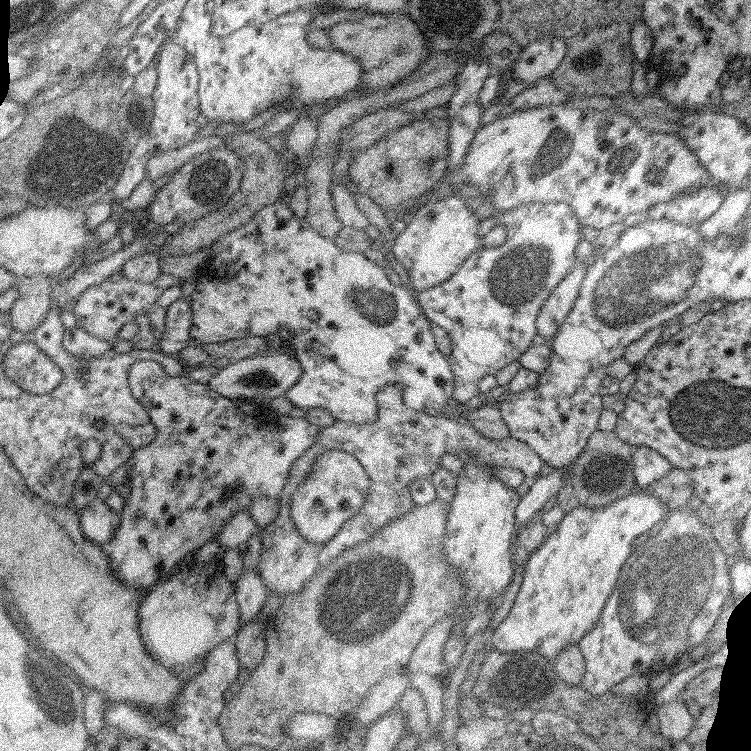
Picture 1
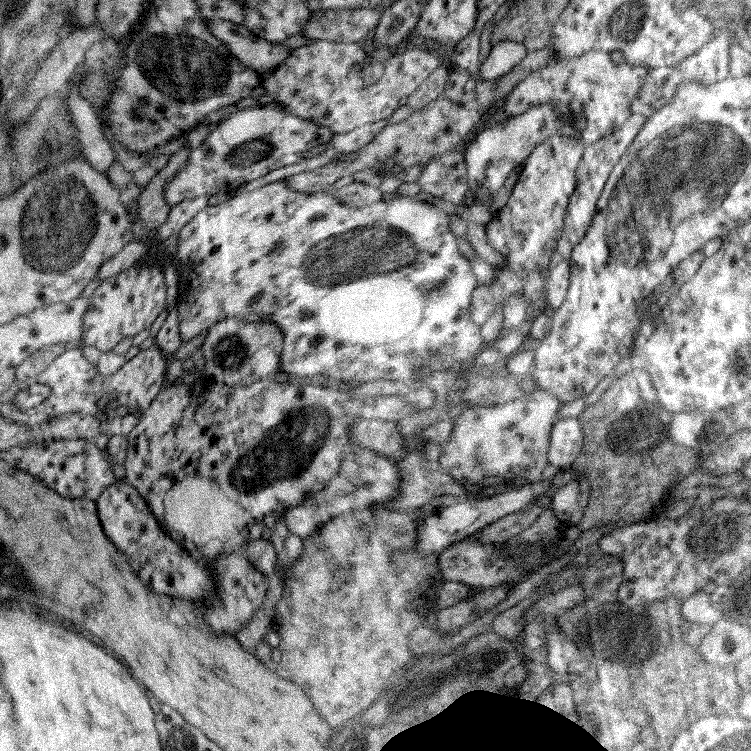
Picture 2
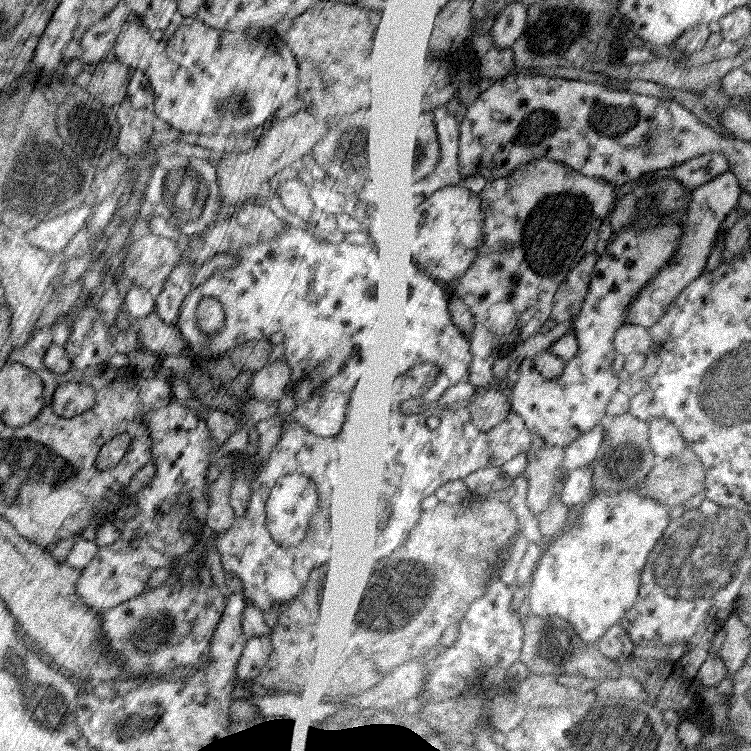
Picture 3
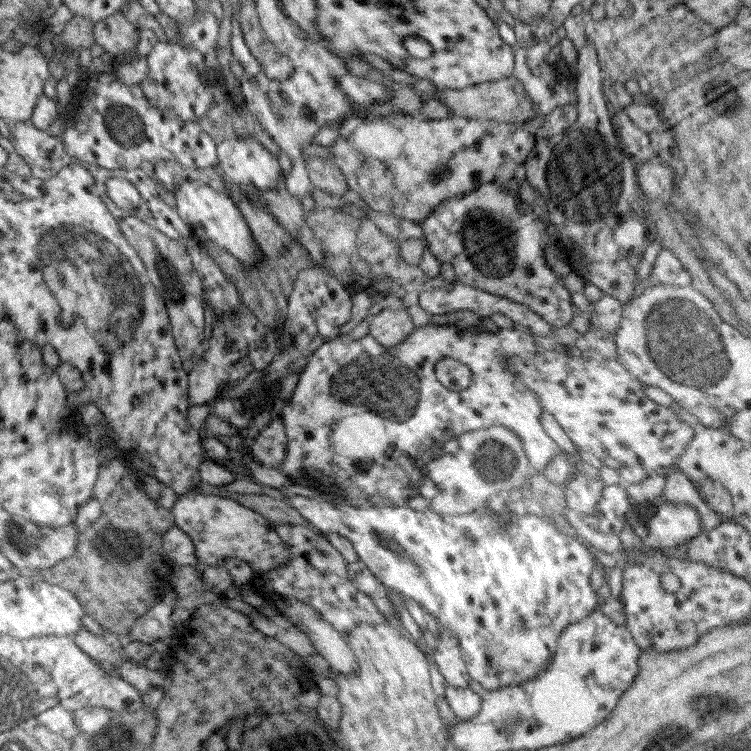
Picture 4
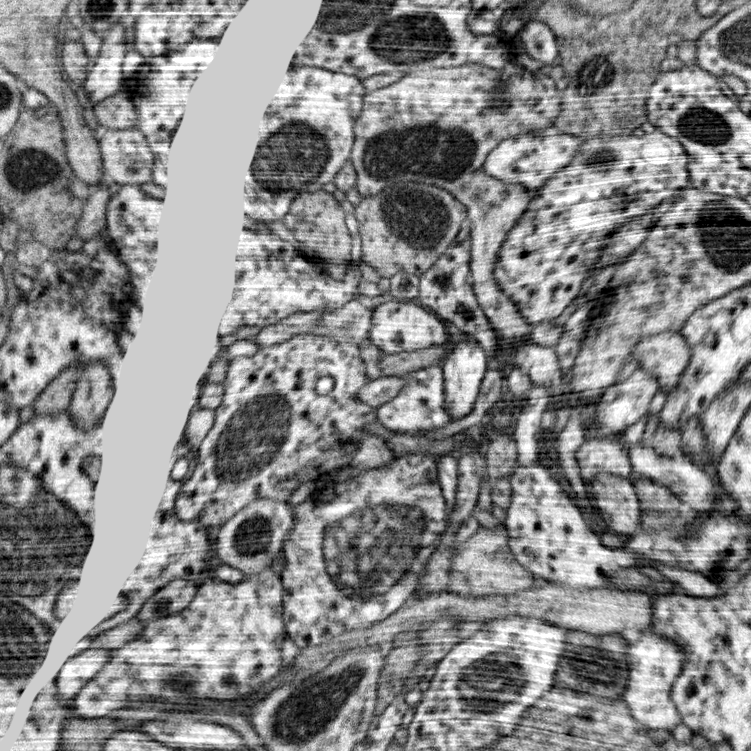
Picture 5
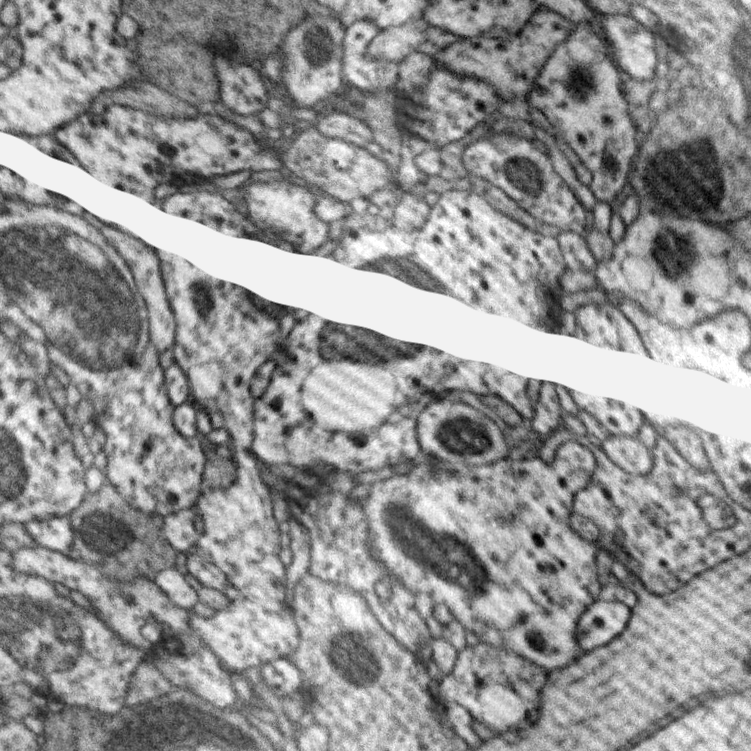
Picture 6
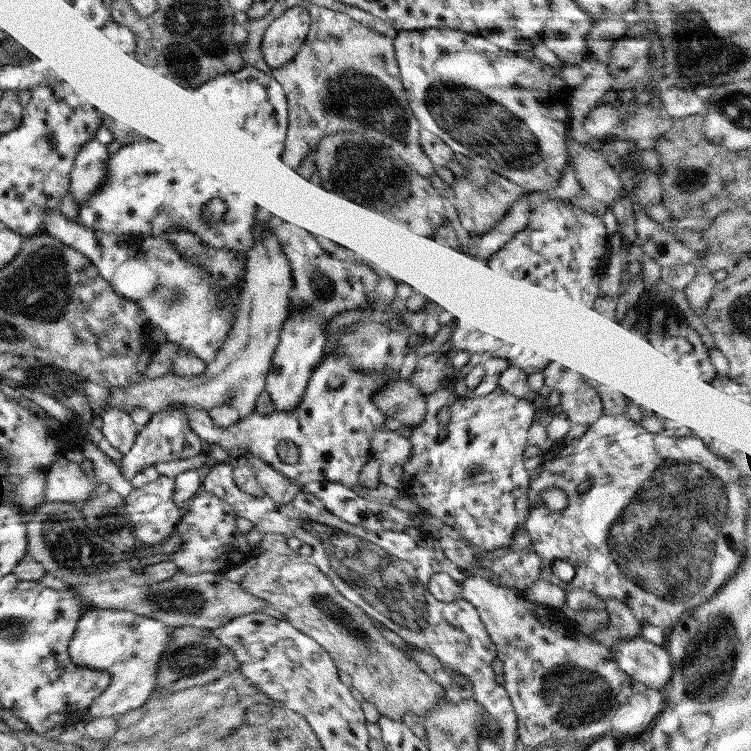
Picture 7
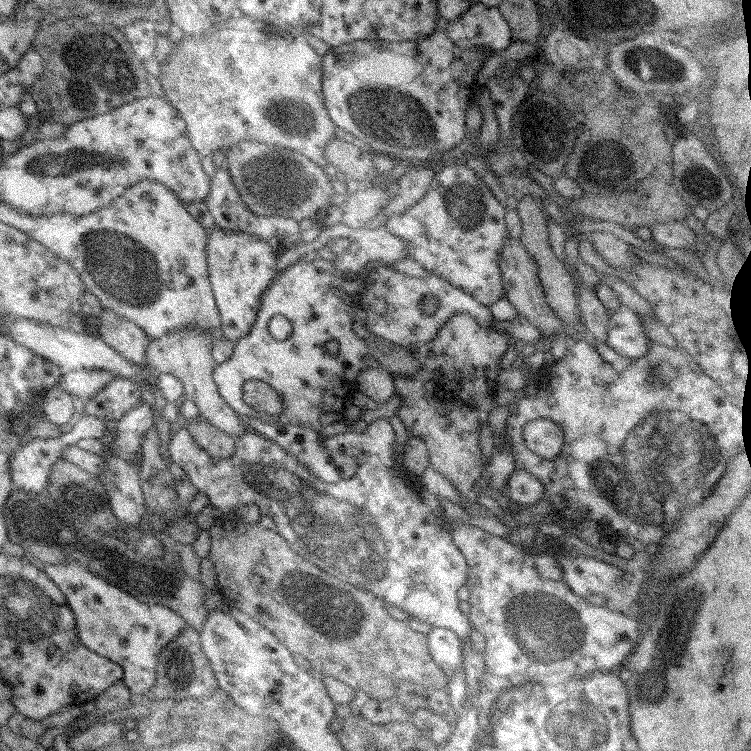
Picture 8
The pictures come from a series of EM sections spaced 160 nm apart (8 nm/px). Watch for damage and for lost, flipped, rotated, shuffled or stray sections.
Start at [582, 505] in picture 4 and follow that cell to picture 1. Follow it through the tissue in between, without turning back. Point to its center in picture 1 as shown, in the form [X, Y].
[41, 433]

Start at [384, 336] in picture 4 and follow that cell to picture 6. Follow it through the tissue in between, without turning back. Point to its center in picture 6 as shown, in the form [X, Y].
[410, 211]

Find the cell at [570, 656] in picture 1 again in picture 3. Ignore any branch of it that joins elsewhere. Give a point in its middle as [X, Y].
[615, 645]

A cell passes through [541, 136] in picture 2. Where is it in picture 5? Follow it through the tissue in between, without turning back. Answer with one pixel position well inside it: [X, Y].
[464, 370]

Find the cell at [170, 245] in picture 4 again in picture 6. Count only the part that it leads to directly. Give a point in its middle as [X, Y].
[145, 267]

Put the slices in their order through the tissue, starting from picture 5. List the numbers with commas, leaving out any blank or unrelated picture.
5, 7, 8, 3, 1, 6, 2, 4

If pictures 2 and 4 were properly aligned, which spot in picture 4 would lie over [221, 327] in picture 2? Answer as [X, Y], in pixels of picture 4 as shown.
[496, 450]

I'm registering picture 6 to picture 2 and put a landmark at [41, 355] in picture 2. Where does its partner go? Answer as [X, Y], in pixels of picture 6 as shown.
[693, 456]

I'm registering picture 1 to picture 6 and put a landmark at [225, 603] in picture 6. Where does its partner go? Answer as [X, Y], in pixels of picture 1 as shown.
[505, 548]

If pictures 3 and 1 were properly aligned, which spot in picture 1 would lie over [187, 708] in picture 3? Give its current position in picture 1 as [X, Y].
[173, 712]

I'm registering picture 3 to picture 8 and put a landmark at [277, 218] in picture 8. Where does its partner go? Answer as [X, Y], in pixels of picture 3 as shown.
[361, 193]

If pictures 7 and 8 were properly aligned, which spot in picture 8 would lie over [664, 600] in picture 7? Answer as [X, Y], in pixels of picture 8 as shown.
[648, 540]

